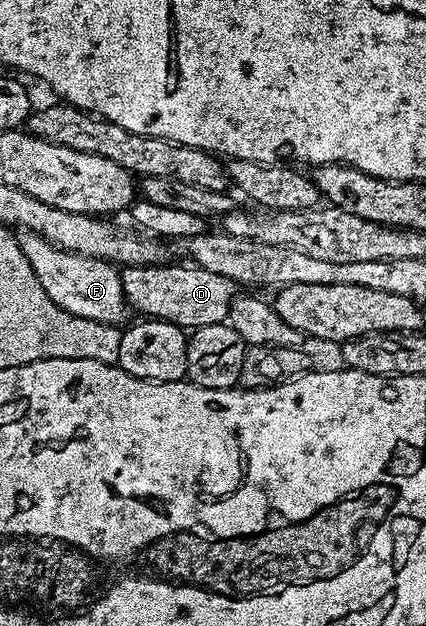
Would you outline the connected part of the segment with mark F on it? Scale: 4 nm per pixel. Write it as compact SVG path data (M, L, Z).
M21 230L17 234L23 256L31 264L35 276L39 276L43 292L67 312L83 316L87 320L99 320L114 324L124 323L127 303L118 267L111 262L104 262L91 256L79 256L67 252L30 230Z

